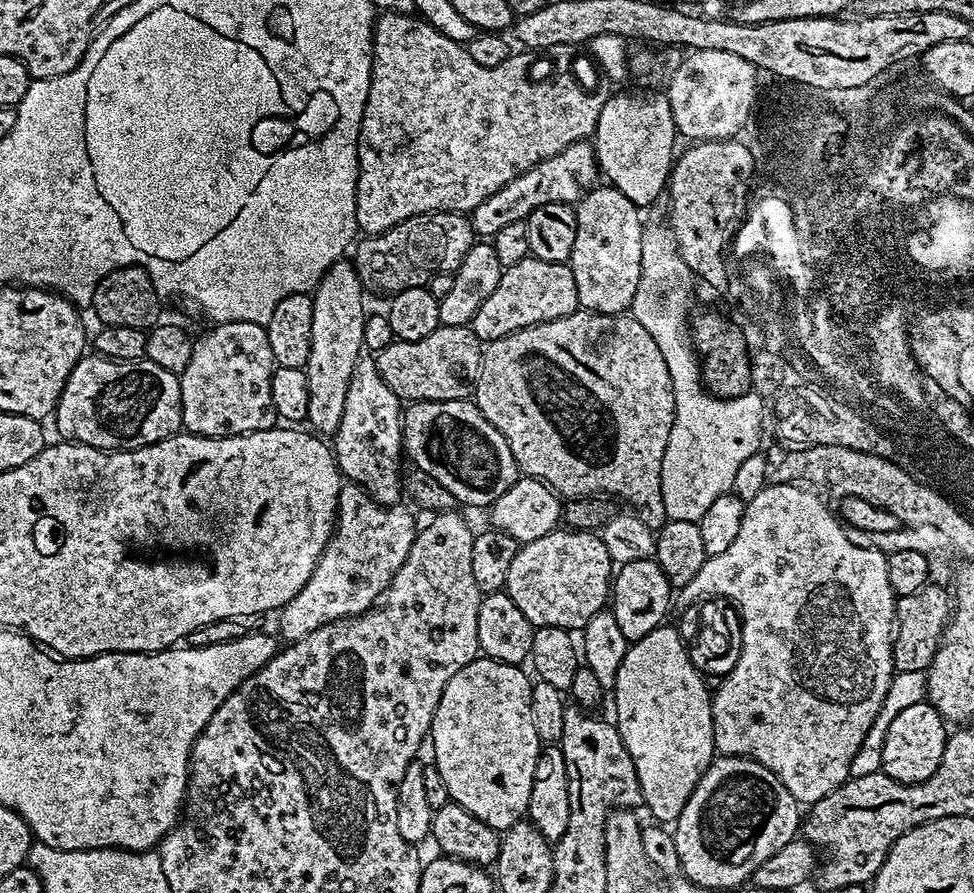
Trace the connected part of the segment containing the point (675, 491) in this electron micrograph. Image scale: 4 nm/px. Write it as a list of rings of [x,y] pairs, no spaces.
[[[659,200],[647,205],[643,213],[642,262],[638,287],[631,300],[629,315],[641,323],[662,351],[670,373],[675,396],[675,420],[671,427],[670,441],[662,460],[662,496],[669,520],[697,522],[710,508],[715,498],[733,489],[736,472],[750,456],[759,453],[762,440],[762,424],[766,403],[755,392],[741,396],[718,397],[708,392],[703,385],[702,366],[692,343],[690,310],[694,302],[694,279],[696,274],[677,250],[677,236],[671,226],[671,211],[667,201]]]

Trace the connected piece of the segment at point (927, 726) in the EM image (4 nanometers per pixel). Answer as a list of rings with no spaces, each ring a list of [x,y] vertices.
[[[930,703],[915,704],[894,722],[890,722],[890,730],[886,730],[886,738],[882,746],[882,771],[890,778],[894,778],[899,784],[921,784],[930,778],[944,757],[944,748],[948,744],[949,729],[944,729],[945,717]]]

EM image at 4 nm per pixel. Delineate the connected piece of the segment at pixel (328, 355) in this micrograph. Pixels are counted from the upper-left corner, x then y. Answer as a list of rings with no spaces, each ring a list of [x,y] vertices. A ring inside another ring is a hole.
[[[341,258],[333,262],[330,270],[326,270],[326,274],[316,283],[315,289],[311,293],[312,305],[314,306],[314,326],[310,338],[310,358],[306,365],[306,371],[310,386],[310,410],[308,411],[307,423],[313,433],[335,434],[342,422],[342,409],[346,406],[346,390],[350,390],[350,374],[354,374],[354,366],[365,351],[364,321],[366,311],[364,312],[364,296],[366,297],[366,289],[358,278],[356,265],[348,258]]]

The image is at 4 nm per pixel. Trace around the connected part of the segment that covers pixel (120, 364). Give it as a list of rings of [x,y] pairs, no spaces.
[[[85,354],[70,370],[66,386],[56,403],[54,421],[63,439],[68,442],[85,444],[91,448],[100,448],[103,452],[145,448],[154,442],[177,435],[181,431],[184,419],[180,405],[180,378],[170,370],[162,370],[147,358],[143,360],[109,360],[99,354]]]

